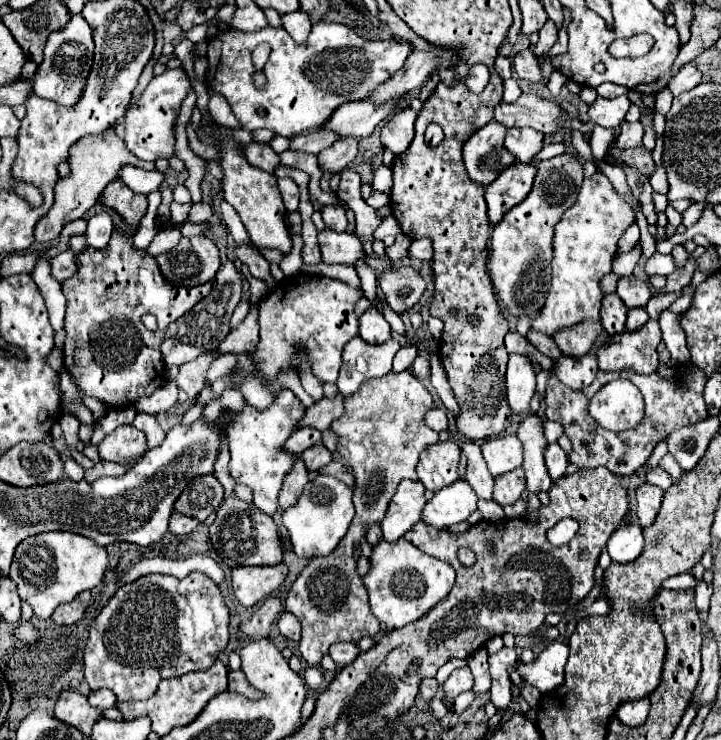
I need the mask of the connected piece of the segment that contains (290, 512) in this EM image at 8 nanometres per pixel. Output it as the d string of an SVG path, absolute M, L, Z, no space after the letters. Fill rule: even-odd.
M319 474L307 484L295 508L287 508L287 512L283 512L283 526L289 530L291 544L297 556L305 556L305 558L327 556L337 548L337 544L343 540L355 518L355 508L351 498L353 498L353 490L341 480L331 476Z

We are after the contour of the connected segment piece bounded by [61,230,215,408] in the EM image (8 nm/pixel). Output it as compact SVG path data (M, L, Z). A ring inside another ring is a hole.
M115 230L103 250L87 248L81 252L79 272L61 286L67 298L65 368L87 396L101 400L109 408L127 408L165 385L167 376L159 356L163 332L171 322L203 300L213 290L215 282L195 288L175 288L167 284L167 280L159 276L155 258L145 250L135 250L131 238ZM143 314L157 318L159 328L155 332L143 326Z

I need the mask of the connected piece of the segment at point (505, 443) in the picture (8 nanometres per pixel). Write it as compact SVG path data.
M501 434L491 438L481 446L481 450L493 476L507 474L523 464L523 446L515 434Z

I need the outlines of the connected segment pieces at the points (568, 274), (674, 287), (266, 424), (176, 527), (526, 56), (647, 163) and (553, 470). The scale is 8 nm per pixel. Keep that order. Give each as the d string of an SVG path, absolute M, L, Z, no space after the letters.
M603 172L583 180L577 202L561 216L555 226L553 236L553 260L551 260L551 288L547 292L541 314L531 322L531 330L537 330L549 338L555 338L557 332L571 328L579 322L599 322L601 308L601 278L611 272L613 258L617 254L617 242L625 230L637 220L637 210L641 208L639 198L635 198L637 208L617 194L613 184Z
M689 258L683 268L675 270L671 276L667 276L667 286L665 286L665 292L679 292L683 286L687 286L691 282L691 276L695 274L695 268L697 268L697 260L699 258Z
M281 390L267 410L245 406L241 412L231 412L231 416L227 416L231 418L231 422L227 422L227 440L231 450L229 474L237 484L245 484L253 490L253 504L269 516L277 512L277 496L283 488L283 480L299 458L297 454L285 450L285 442L287 436L299 428L303 416L305 406L291 390Z
M173 512L171 520L169 520L169 532L175 536L189 534L193 528L197 528L197 524L199 524L197 520L191 520L189 516L181 516L179 512Z
M521 50L515 60L513 60L513 68L517 72L519 78L523 80L529 80L529 82L535 82L535 84L543 84L545 86L545 76L537 64L537 58L533 56L531 50Z
M645 146L635 148L635 150L621 150L621 152L619 150L611 150L611 156L623 160L631 168L637 168L645 176L653 174L653 170L655 170L655 164L651 160L651 152Z
M549 444L547 450L545 450L545 464L547 464L547 470L549 470L549 476L551 480L559 480L561 476L565 476L567 472L567 454L563 452L563 448L559 444Z

